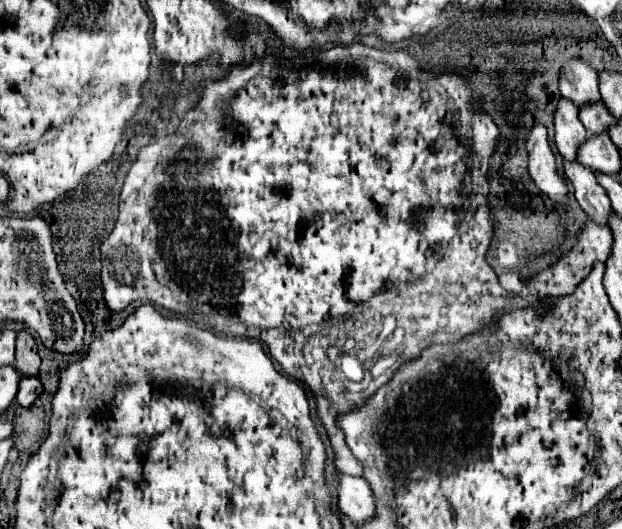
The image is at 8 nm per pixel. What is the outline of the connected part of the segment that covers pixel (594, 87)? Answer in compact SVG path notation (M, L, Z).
M570 58L560 72L560 94L572 100L576 106L598 102L598 74L582 58Z

